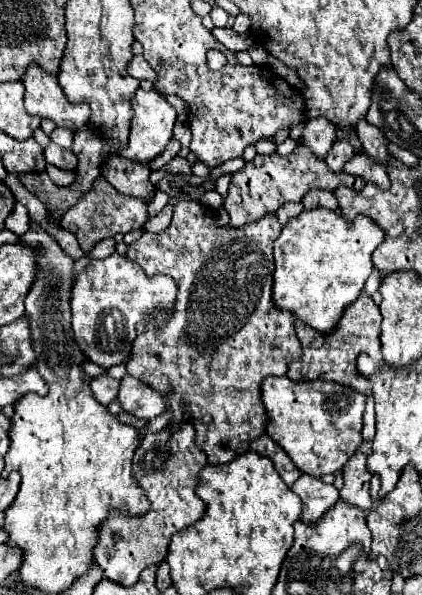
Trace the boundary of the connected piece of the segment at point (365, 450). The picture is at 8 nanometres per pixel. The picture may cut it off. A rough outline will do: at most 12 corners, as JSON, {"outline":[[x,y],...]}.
{"outline":[[362,441],[344,465],[340,499],[364,511],[372,509],[366,459],[370,443]]}

